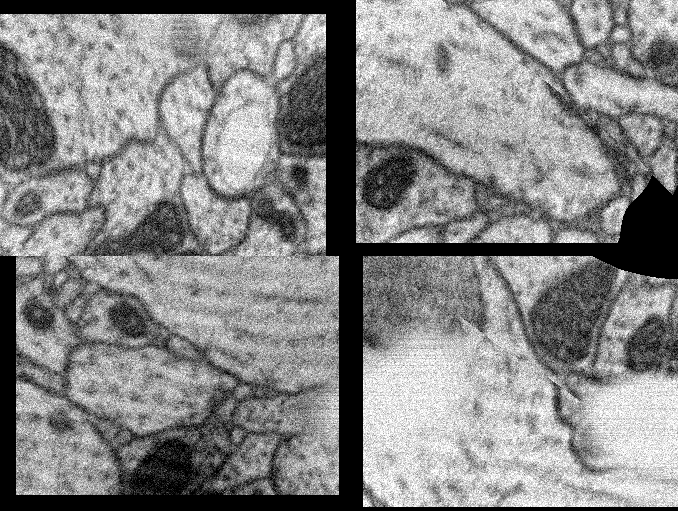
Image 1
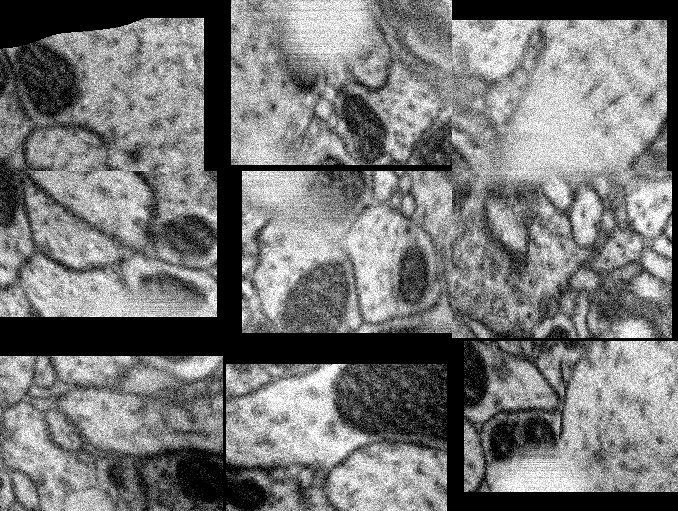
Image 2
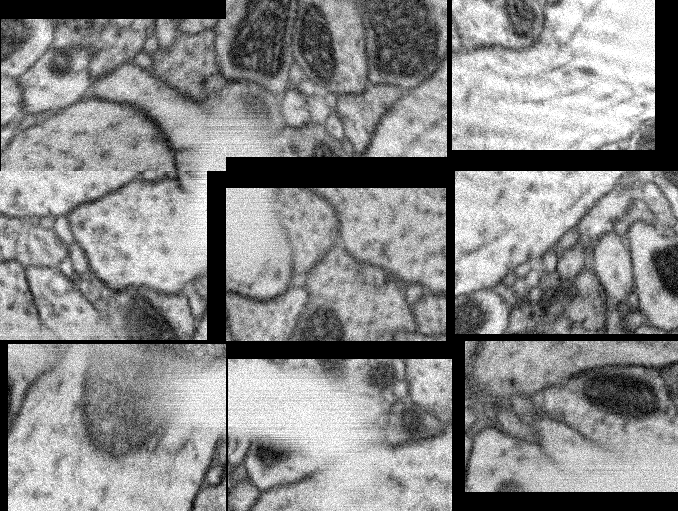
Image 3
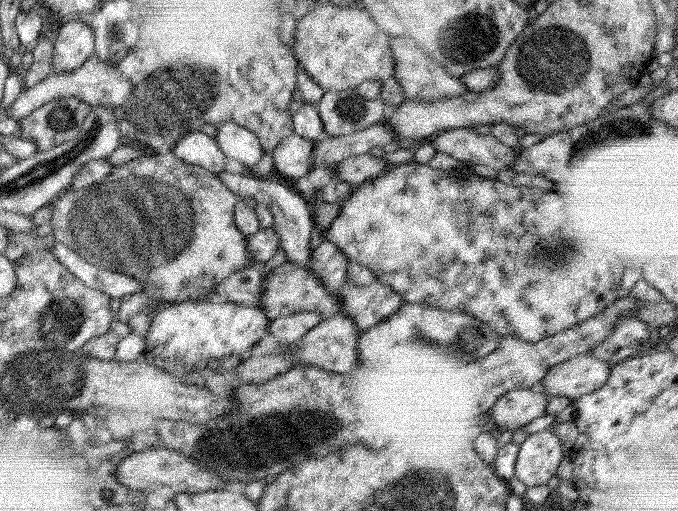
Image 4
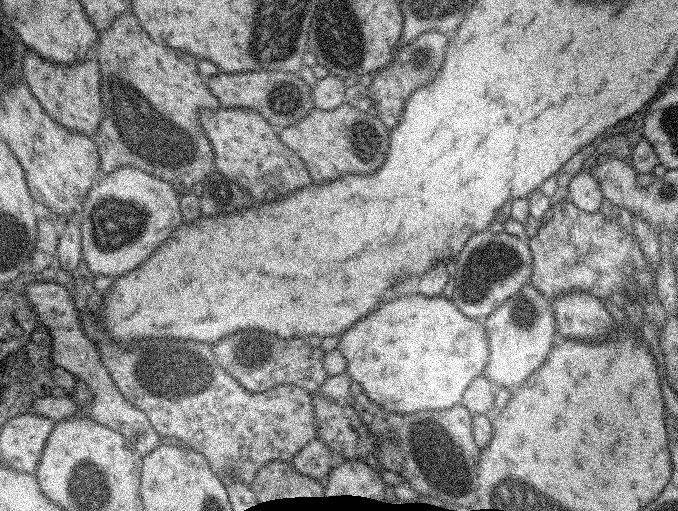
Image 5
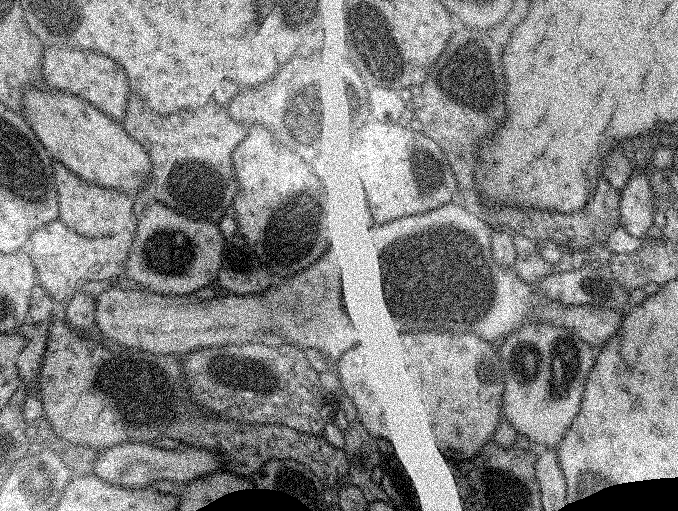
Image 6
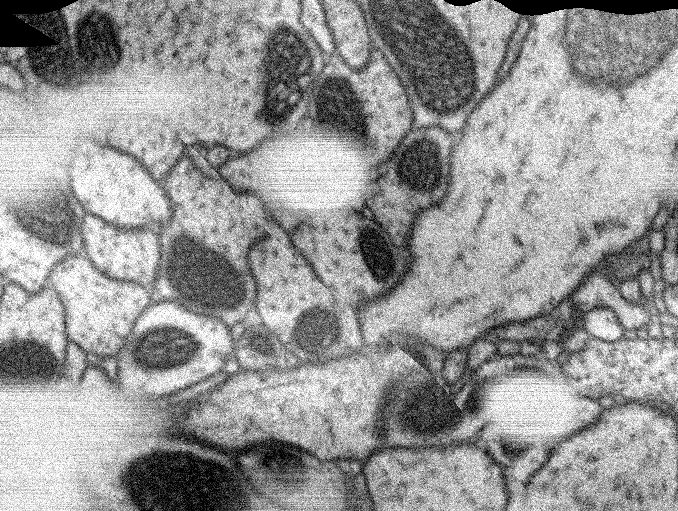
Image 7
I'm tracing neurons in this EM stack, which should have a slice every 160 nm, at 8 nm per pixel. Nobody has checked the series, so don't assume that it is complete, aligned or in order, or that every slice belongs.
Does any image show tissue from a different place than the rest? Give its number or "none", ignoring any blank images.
4

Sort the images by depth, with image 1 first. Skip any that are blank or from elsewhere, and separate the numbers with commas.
1, 3, 5, 7, 6, 2

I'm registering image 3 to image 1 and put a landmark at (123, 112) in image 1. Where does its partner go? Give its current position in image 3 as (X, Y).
(377, 237)

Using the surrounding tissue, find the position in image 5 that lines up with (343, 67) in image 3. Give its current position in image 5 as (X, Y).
(370, 40)

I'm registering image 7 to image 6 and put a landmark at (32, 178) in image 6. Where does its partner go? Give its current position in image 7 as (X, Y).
(66, 229)

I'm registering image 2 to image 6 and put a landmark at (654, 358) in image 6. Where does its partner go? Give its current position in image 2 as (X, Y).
(621, 401)

